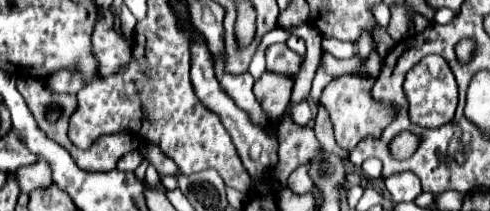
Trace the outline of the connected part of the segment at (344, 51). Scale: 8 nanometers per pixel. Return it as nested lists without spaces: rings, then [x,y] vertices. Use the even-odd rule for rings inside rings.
[[[321,35],[321,49],[327,49],[327,53],[333,55],[333,57],[337,57],[337,59],[349,59],[349,57],[355,55],[357,43],[351,43],[351,41],[339,41],[339,39],[323,37],[323,35]]]

